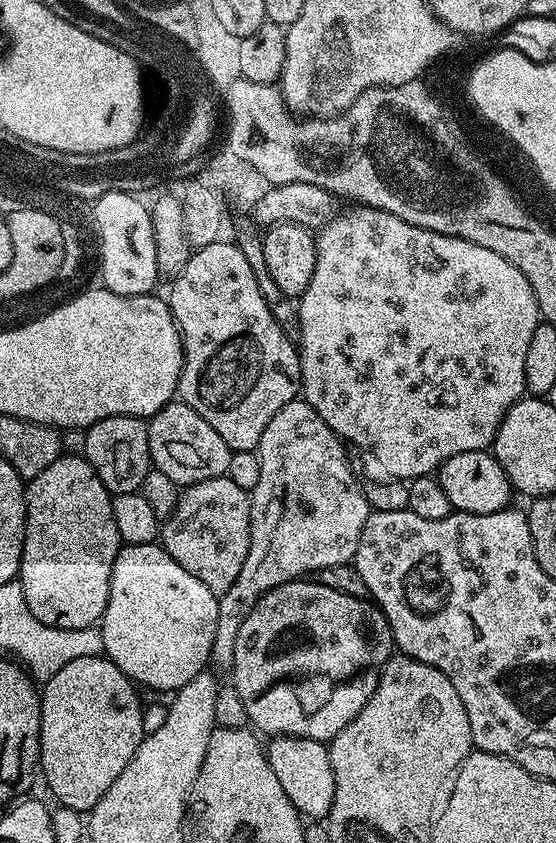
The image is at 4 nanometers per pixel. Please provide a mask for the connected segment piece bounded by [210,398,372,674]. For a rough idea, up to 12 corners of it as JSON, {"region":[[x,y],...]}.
{"region":[[302,398],[263,430],[210,661],[269,590],[353,563],[372,509]]}

